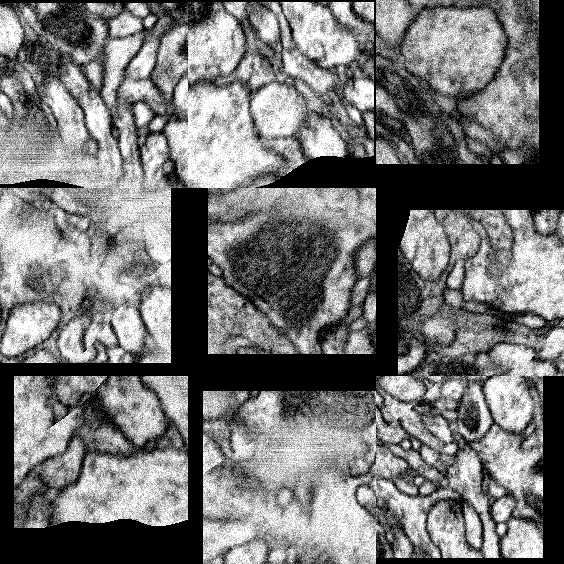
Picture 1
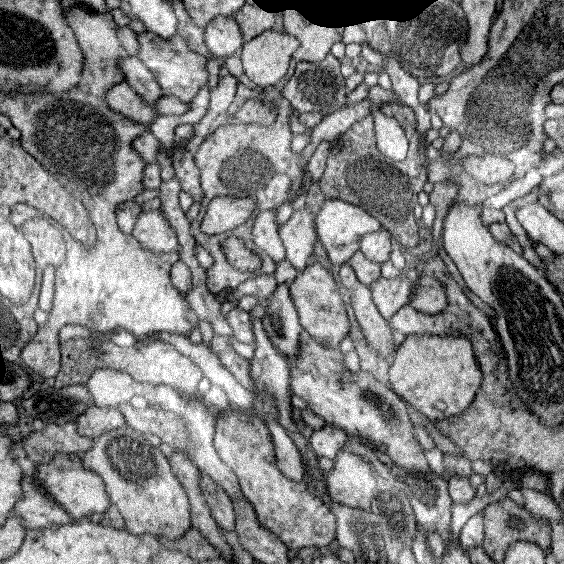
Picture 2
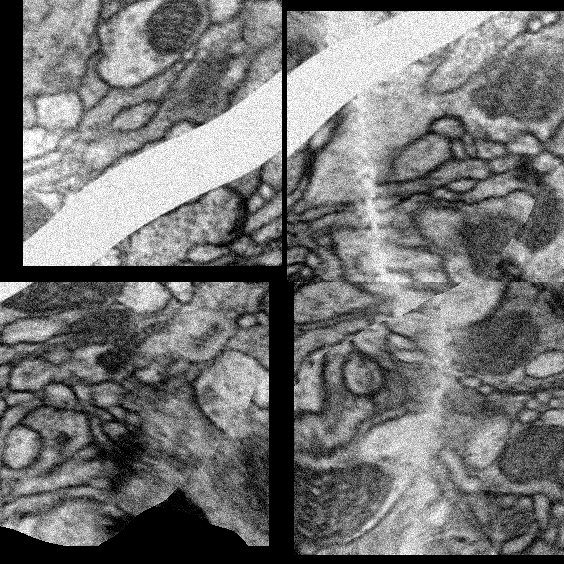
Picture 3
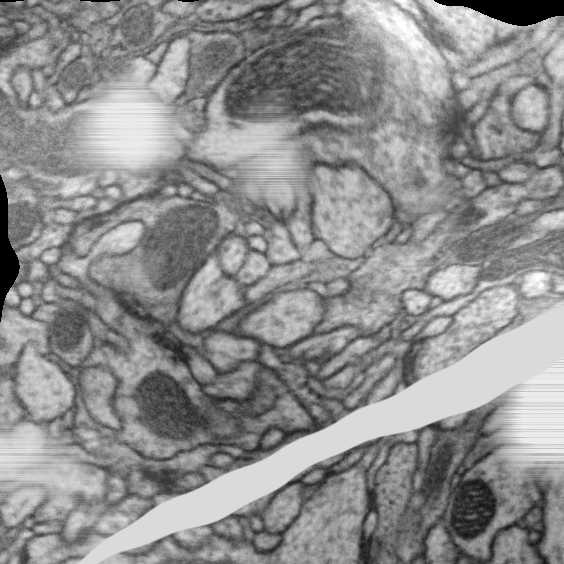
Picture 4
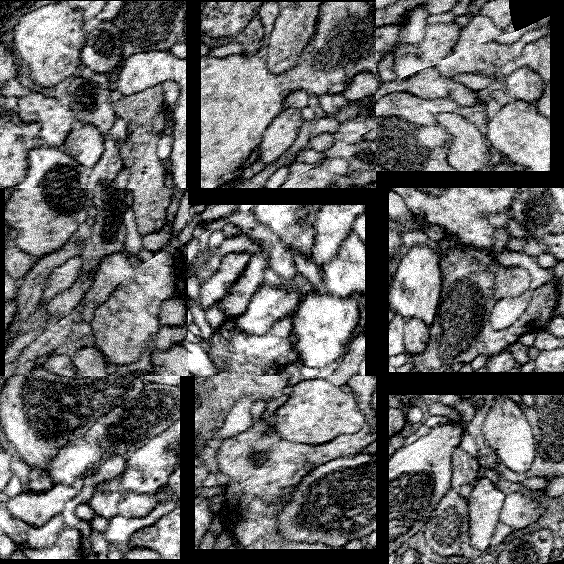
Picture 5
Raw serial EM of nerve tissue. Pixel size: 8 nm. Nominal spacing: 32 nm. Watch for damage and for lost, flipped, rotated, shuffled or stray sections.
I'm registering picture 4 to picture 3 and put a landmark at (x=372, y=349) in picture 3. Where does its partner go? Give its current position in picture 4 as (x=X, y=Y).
(x=276, y=228)

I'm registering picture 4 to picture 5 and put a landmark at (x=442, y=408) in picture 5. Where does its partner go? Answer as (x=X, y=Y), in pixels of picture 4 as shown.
(x=218, y=181)

